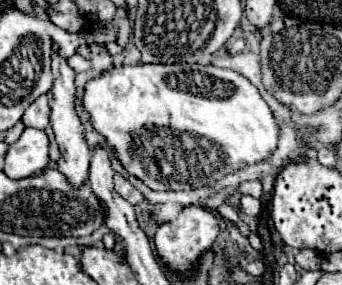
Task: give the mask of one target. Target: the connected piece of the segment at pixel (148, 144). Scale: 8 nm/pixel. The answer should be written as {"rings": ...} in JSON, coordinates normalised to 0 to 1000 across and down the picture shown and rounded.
{"rings":[[[401,221],[330,235],[295,270],[249,291],[243,382],[260,396],[272,453],[301,481],[301,509],[336,530],[336,551],[377,614],[401,621],[447,670],[553,670],[605,656],[664,607],[787,558],[816,495],[810,432],[751,312],[711,263],[623,228]]]}

